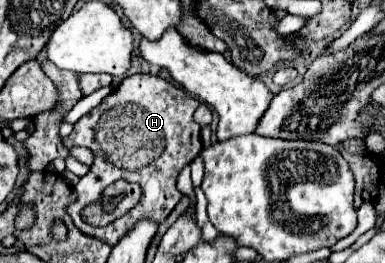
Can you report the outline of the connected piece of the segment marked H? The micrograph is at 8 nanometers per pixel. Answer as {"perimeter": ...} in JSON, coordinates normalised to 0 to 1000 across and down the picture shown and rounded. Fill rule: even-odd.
{"perimeter":[[[353,278],[327,293],[306,338],[296,338],[249,414],[192,468],[192,498],[166,521],[166,551],[213,551],[239,567],[249,589],[234,650],[197,696],[203,817],[187,817],[187,840],[218,894],[260,909],[296,939],[322,894],[348,871],[358,840],[390,833],[416,848],[436,825],[436,810],[473,749],[457,711],[462,658],[525,574],[514,498],[519,475],[499,445],[514,399],[519,392],[499,361],[447,323],[442,308],[410,285]],[[306,681],[358,696],[369,711],[358,779],[332,817],[296,833],[275,863],[244,863],[213,840],[208,802],[239,772],[260,772],[270,719]]]}

